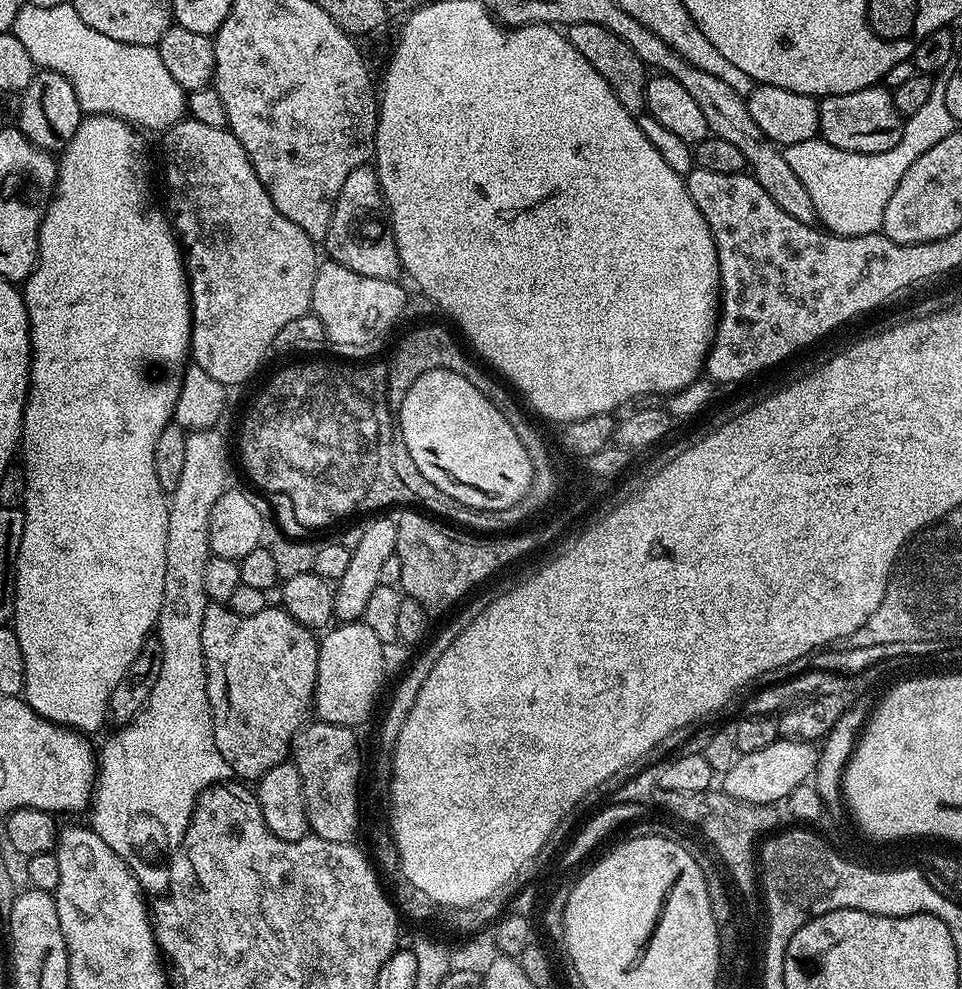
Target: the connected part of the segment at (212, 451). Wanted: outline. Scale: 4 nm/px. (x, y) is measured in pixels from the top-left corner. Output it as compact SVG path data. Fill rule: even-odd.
M219 427L188 432L186 438L186 459L182 478L170 494L168 505L168 537L166 538L166 590L162 598L162 610L158 621L158 639L162 646L162 670L158 670L158 682L150 690L150 698L144 709L132 723L116 730L116 733L98 748L98 771L96 786L92 789L93 832L114 850L114 854L128 858L134 852L132 823L139 816L153 816L164 827L164 836L172 846L180 843L190 826L190 818L196 809L200 793L215 784L233 779L232 767L222 758L218 742L214 742L214 726L210 698L206 690L206 666L202 654L202 618L210 603L206 594L206 562L210 559L212 547L208 537L210 510L214 502L222 498L229 487L228 444Z

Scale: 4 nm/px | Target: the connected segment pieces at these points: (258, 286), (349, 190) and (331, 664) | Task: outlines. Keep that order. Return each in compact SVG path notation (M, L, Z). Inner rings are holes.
M185 118L179 120L172 128L167 129L163 133L162 139L164 139L164 160L168 163L164 168L164 180L168 183L166 212L172 221L172 227L176 230L184 254L188 269L188 293L192 299L191 359L198 366L202 366L202 370L206 370L206 374L210 374L210 378L222 382L225 386L244 384L259 370L260 363L267 358L268 352L273 351L272 343L274 338L278 338L278 330L282 330L282 326L286 326L286 322L291 322L294 318L309 315L312 307L314 278L318 267L317 245L301 228L294 226L294 222L290 222L290 218L286 218L286 214L282 214L282 210L278 210L278 206L274 206L274 202L270 198L270 194L266 194L266 186L262 186L256 173L256 167L252 165L252 159L246 154L242 142L238 142L238 138L234 138L234 134L227 128L206 126L203 122Z
M375 167L350 170L342 190L338 190L330 230L322 241L323 247L328 251L327 259L346 266L346 270L354 270L354 274L379 280L396 280L401 275L398 246L394 242L392 223L388 221L388 208L384 204Z
M340 622L329 627L319 637L318 643L318 674L316 675L316 695L314 712L326 724L337 724L343 728L355 729L372 712L376 699L380 696L380 687L384 684L384 648L385 641L370 630L363 622Z

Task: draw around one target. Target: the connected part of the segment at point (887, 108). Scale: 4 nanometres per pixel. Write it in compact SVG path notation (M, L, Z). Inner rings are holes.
M873 86L854 90L850 94L826 96L819 101L819 106L819 139L830 146L838 146L838 150L878 154L890 150L890 146L898 146L902 138L905 117L894 106L892 93L887 87Z

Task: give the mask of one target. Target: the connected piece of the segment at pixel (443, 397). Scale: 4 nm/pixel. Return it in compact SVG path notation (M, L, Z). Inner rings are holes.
M449 368L426 370L413 382L410 390L406 390L402 405L404 412L401 422L406 450L410 450L414 466L418 466L439 490L444 490L466 506L487 512L506 510L532 491L534 469L531 454L526 446L522 446L518 434L514 434L514 426L510 426L504 415L462 374Z

